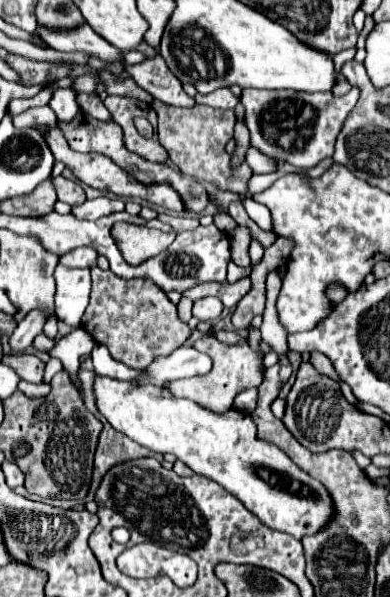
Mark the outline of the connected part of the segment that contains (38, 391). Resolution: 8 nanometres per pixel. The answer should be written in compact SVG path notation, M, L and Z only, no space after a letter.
M20 382L18 384L18 390L22 390L26 396L32 396L32 398L40 398L40 396L46 396L50 392L50 386L48 384L28 384L28 382Z

